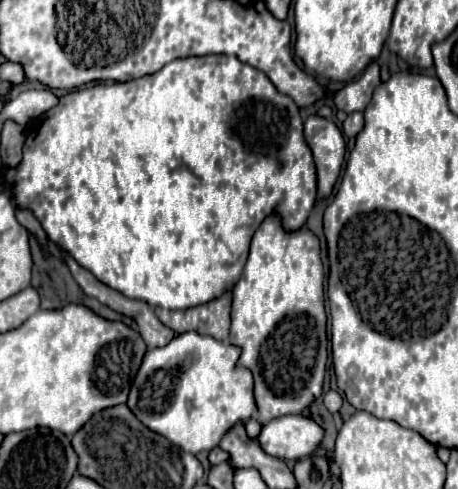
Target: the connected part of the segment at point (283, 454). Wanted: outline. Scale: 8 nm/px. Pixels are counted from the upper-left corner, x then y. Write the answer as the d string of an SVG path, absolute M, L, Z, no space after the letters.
M285 415L263 425L259 445L273 457L297 461L313 455L323 441L323 435L323 427L313 419L303 415Z

